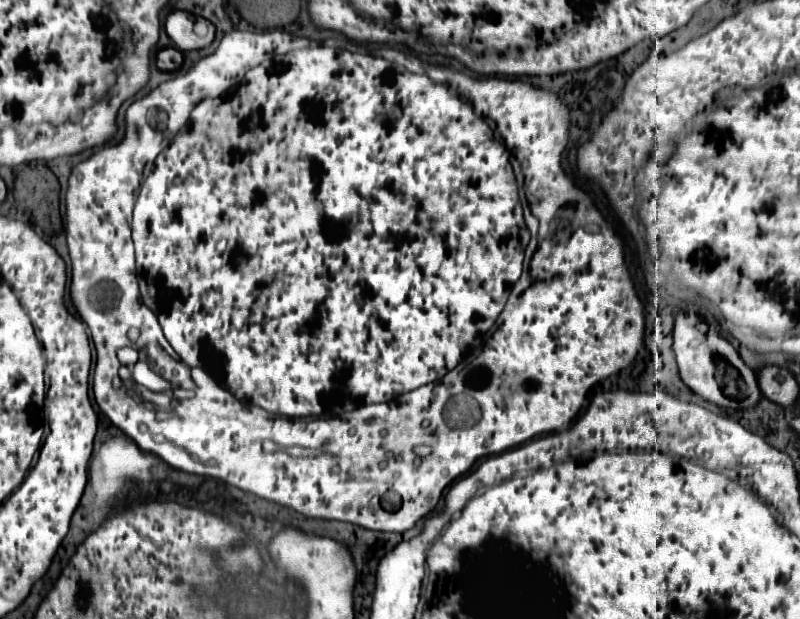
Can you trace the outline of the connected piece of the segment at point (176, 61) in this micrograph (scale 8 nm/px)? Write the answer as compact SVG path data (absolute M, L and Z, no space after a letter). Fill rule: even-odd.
M166 47L162 51L158 51L156 55L156 65L160 71L174 71L182 65L182 51L178 51L176 47Z

